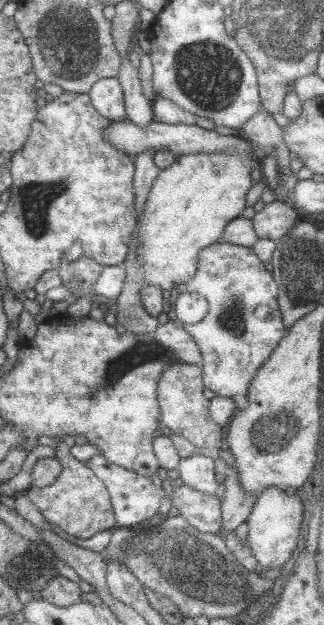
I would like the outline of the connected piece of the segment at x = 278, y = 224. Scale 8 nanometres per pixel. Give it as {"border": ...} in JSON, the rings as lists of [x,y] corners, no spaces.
{"border":[[[276,200],[267,203],[252,219],[255,231],[260,238],[276,242],[297,223],[298,212],[293,206]]]}

